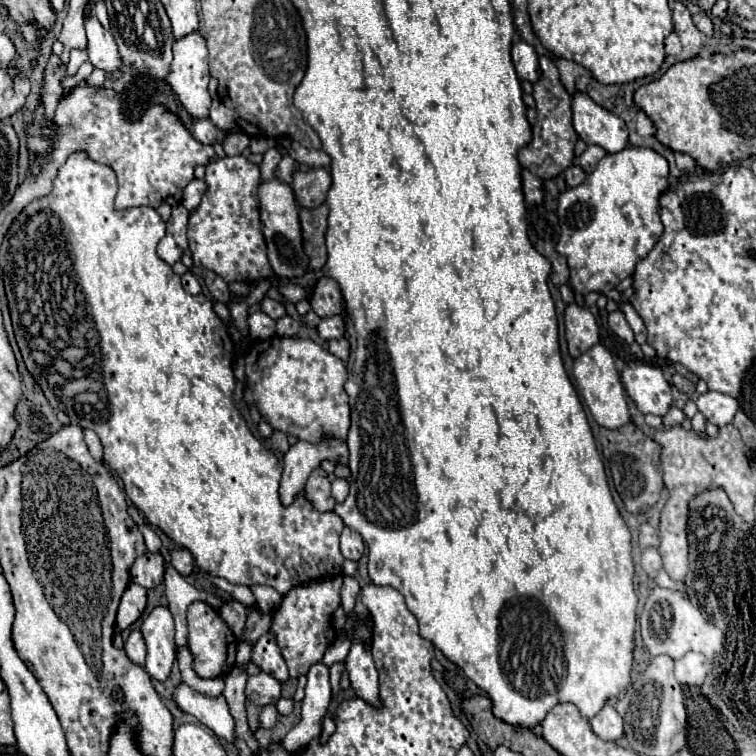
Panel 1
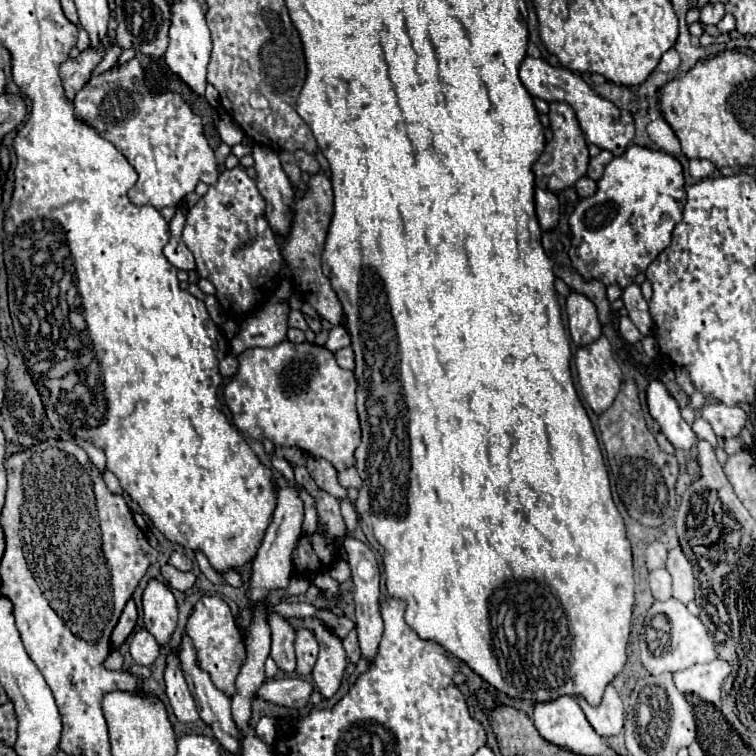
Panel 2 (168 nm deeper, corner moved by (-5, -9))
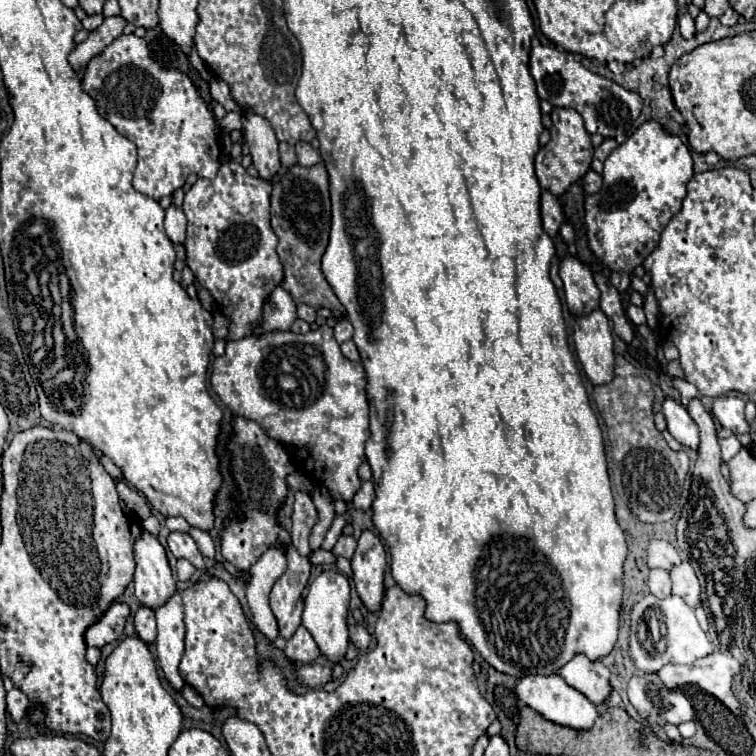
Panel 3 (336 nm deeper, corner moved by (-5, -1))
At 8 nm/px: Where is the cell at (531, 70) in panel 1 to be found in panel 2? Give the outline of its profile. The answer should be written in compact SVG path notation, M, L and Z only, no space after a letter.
M526 56L520 66L520 80L534 98L542 98L546 102L570 104L576 112L586 142L596 144L602 150L610 150L614 156L620 156L634 138L634 116L628 110L622 112L614 102L598 96L576 72L570 72L568 68L562 66L550 66L542 58Z

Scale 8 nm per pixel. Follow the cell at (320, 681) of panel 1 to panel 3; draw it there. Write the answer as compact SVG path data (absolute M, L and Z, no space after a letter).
M324 571L309 584L309 592L304 598L302 625L314 636L320 654L328 662L340 662L348 648L347 615L350 604L350 584L346 576L335 571Z

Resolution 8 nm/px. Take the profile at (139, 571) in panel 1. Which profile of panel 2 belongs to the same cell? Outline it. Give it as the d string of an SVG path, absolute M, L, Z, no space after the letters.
M166 564L166 566L162 566L162 576L166 578L166 582L170 584L170 588L176 588L176 590L180 590L180 592L186 592L188 588L192 588L192 584L194 584L194 572L180 572L180 570L176 570L174 566L170 566L170 564Z

